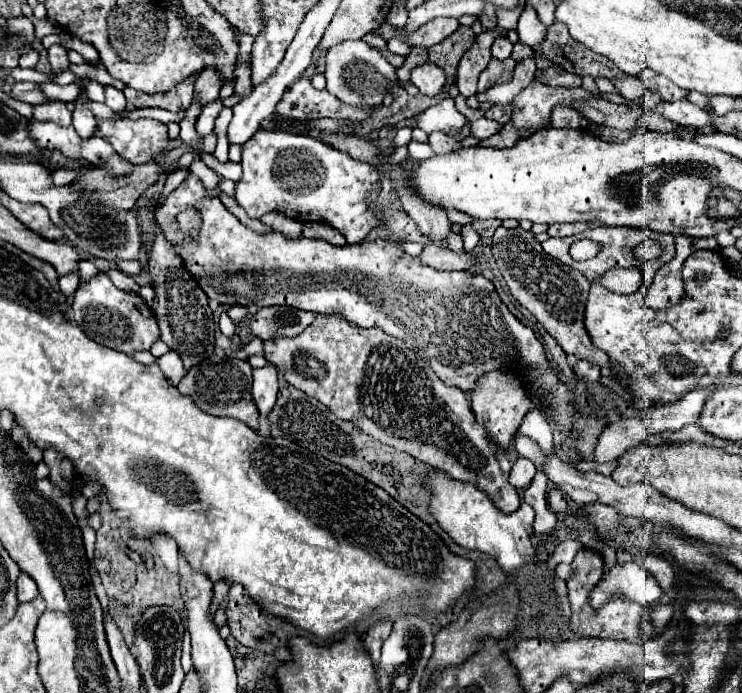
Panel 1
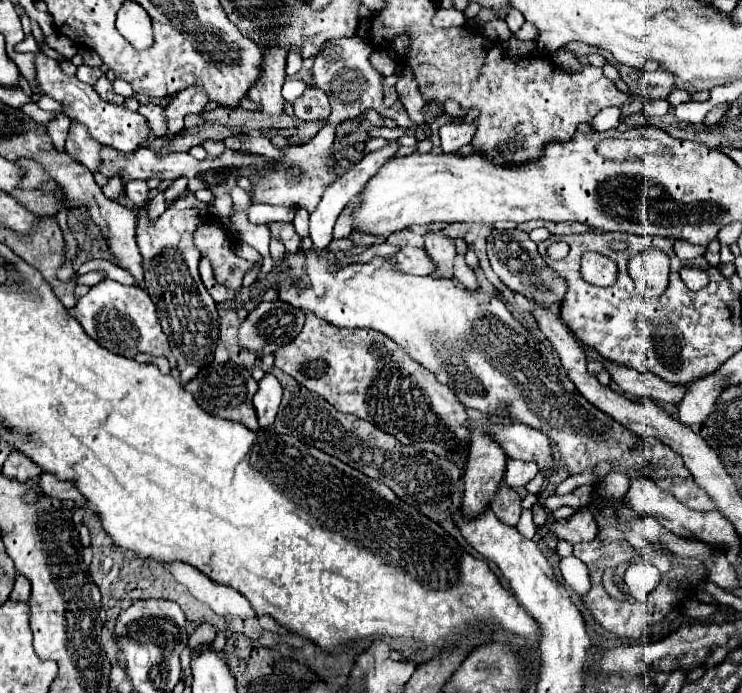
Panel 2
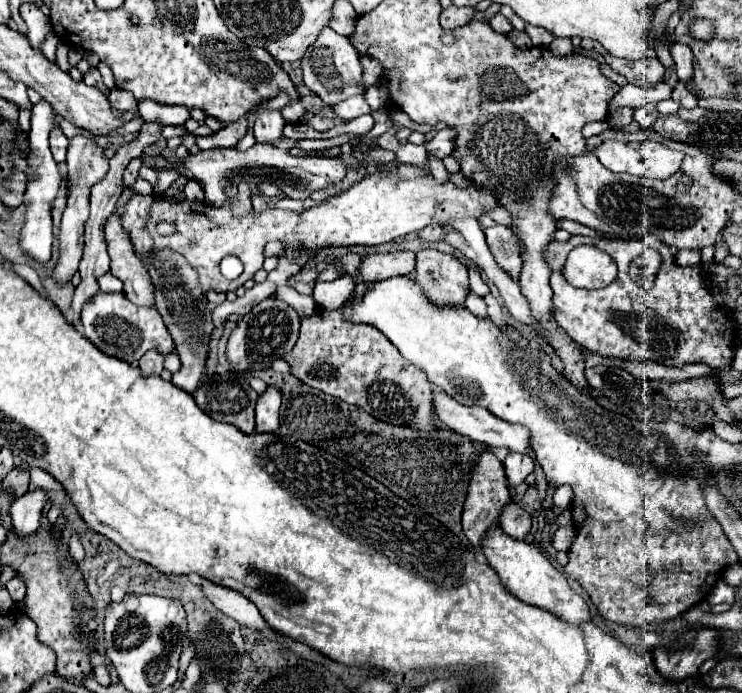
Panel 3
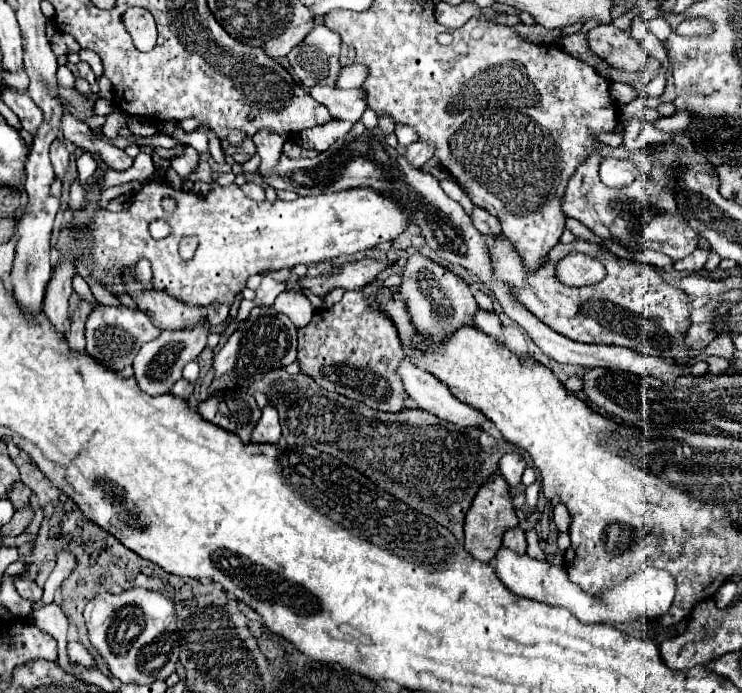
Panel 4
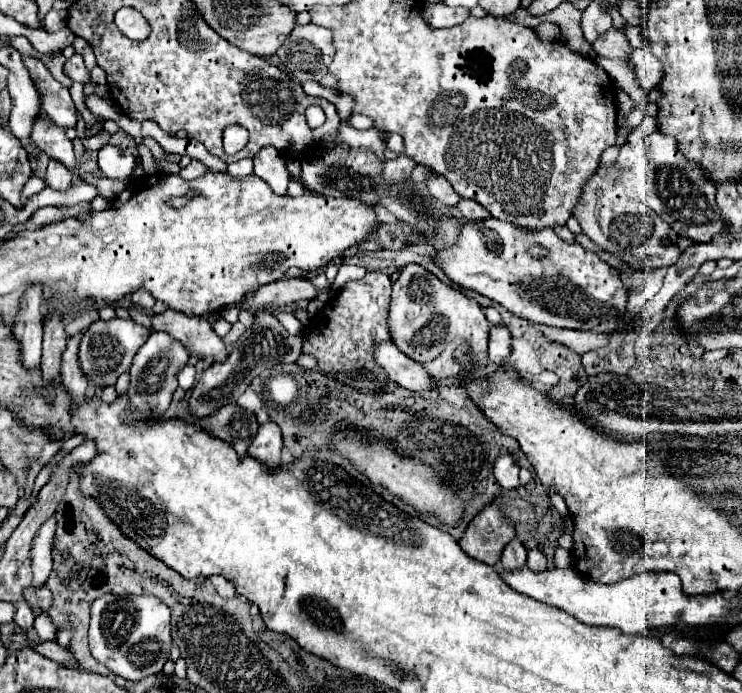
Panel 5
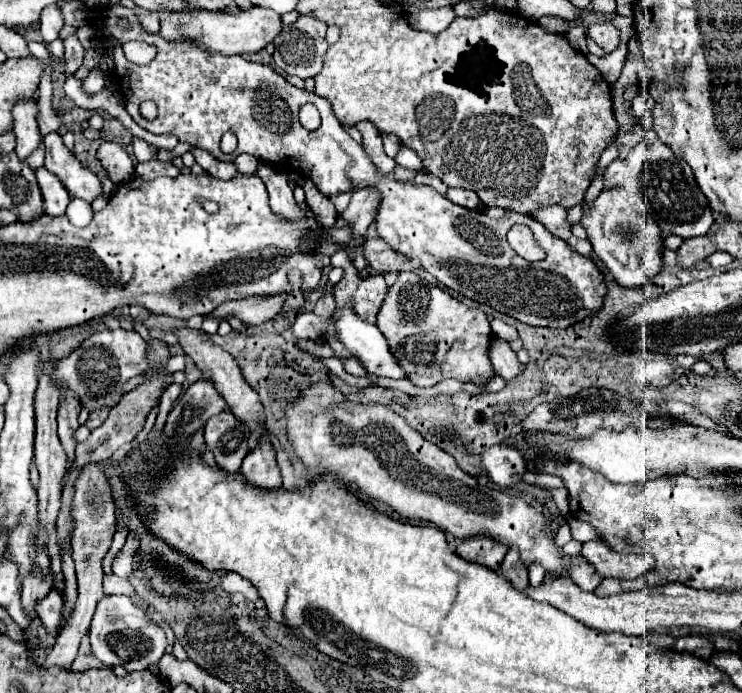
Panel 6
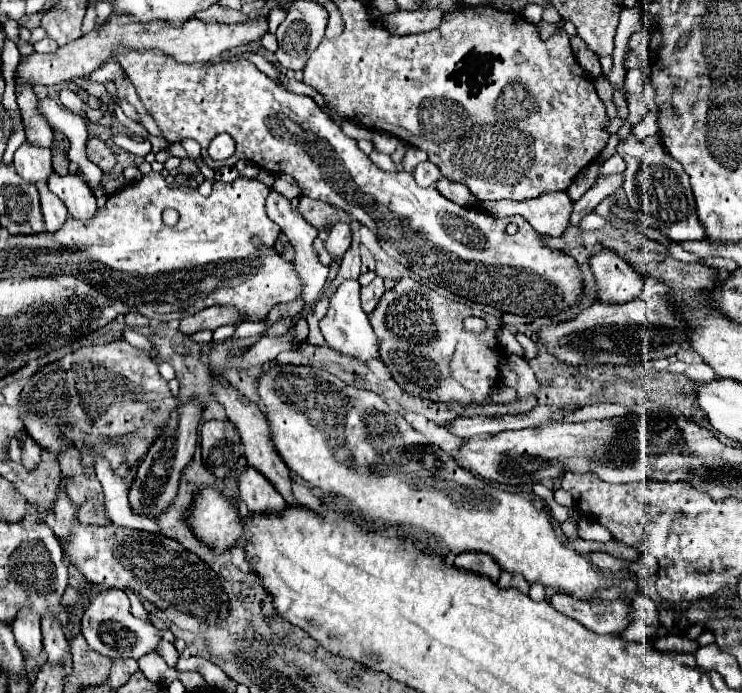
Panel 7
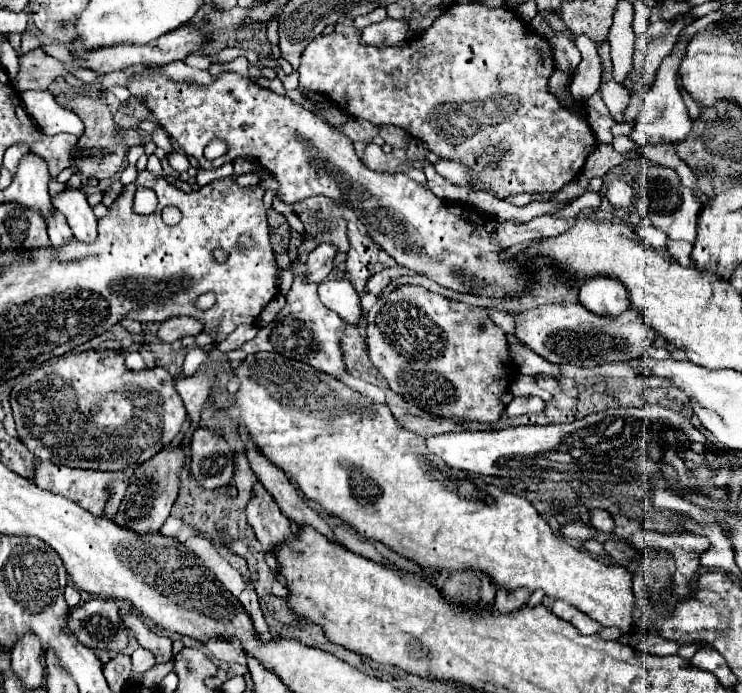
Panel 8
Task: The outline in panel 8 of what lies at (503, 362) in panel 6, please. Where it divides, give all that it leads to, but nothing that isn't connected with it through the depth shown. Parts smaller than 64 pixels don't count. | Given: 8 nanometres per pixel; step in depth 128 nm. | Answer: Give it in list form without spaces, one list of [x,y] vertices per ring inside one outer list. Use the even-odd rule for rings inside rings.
[[[516,396],[508,406],[506,414],[508,416],[522,416],[522,414],[538,414],[544,410],[544,400],[538,396]]]

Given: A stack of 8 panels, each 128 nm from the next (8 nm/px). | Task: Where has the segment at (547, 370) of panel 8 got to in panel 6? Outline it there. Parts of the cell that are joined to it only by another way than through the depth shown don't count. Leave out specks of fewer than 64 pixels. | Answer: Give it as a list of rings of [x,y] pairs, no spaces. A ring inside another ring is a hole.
[[[490,318],[490,324],[492,324],[492,332],[498,336],[498,338],[502,338],[502,340],[512,340],[512,338],[516,338],[518,334],[514,332],[514,328],[510,326],[510,324],[506,324],[506,322],[502,322],[500,318]]]

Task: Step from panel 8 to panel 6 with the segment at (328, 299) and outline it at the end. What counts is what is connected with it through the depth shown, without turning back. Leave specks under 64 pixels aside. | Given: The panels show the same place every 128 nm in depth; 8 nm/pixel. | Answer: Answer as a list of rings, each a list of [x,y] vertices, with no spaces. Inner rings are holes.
[[[342,308],[340,318],[334,320],[334,326],[342,344],[350,348],[350,354],[354,354],[370,374],[394,380],[406,378],[406,372],[390,352],[384,334],[376,326],[366,324],[360,316],[354,316],[352,308]],[[313,312],[299,313],[296,322],[292,326],[292,334],[296,338],[316,340],[316,338],[322,336],[322,332],[326,332],[330,322],[332,322],[332,318],[322,318]]]

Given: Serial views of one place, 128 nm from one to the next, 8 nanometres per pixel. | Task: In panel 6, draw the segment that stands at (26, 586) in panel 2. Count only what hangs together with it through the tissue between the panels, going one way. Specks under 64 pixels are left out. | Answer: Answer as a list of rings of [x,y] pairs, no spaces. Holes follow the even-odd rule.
[[[50,590],[44,600],[38,602],[34,608],[38,618],[40,618],[44,628],[48,632],[58,632],[60,630],[60,620],[62,620],[62,594],[58,590]]]

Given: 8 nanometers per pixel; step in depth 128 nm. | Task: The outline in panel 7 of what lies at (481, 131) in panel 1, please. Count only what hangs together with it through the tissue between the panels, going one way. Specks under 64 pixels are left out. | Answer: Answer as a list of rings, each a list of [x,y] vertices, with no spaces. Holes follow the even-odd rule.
[[[336,222],[330,230],[330,238],[324,242],[330,256],[342,256],[352,242],[352,228],[346,222]]]

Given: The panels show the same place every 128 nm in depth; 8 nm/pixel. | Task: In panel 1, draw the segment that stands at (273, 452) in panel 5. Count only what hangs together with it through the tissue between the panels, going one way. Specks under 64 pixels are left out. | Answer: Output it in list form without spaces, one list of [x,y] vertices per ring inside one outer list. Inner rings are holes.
[[[266,364],[262,368],[254,368],[252,378],[254,378],[254,386],[252,386],[254,402],[260,414],[266,416],[270,414],[270,408],[274,406],[278,394],[278,370],[274,364]]]

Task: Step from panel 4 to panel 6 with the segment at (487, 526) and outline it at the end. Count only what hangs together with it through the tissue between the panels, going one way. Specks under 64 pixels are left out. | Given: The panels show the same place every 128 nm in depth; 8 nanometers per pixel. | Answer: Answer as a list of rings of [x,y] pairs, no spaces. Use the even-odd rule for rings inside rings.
[[[472,536],[472,538],[462,540],[456,552],[468,562],[478,562],[492,570],[498,570],[504,554],[508,552],[508,546],[490,536]]]

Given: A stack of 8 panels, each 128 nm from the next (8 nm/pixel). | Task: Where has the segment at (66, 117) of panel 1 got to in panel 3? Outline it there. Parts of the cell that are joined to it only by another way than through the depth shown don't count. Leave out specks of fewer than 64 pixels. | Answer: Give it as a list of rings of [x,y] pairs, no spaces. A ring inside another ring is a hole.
[[[54,126],[50,132],[50,150],[58,164],[62,164],[66,160],[66,148],[68,148],[68,138],[64,136],[60,126]]]

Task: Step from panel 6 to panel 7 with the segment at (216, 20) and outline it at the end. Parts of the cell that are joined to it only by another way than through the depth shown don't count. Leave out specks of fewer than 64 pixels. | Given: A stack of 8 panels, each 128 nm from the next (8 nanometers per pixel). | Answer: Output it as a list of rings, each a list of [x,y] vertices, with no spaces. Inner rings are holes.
[[[116,12],[106,26],[102,26],[100,30],[92,30],[90,34],[58,48],[54,54],[32,52],[30,56],[24,56],[14,72],[14,80],[32,88],[36,84],[52,86],[52,84],[60,84],[62,80],[74,80],[84,74],[92,74],[108,58],[116,58],[120,44],[124,44],[126,50],[160,48],[162,52],[174,56],[178,62],[184,62],[184,64],[208,62],[208,60],[214,60],[214,58],[222,56],[222,52],[228,52],[236,46],[244,46],[244,44],[262,40],[262,36],[266,32],[268,32],[268,18],[262,18],[262,16],[248,20],[244,24],[220,24],[220,22],[206,24],[198,18],[190,18],[180,26],[172,26],[172,24],[166,24],[160,20],[152,20],[148,26],[142,26],[142,24],[138,24],[138,20],[130,18],[128,14]]]

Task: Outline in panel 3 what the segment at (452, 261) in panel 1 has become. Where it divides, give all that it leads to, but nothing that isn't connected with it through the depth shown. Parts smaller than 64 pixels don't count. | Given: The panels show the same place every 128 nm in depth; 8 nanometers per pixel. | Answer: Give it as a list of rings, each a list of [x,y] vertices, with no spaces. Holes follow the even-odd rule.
[[[396,250],[396,252],[366,256],[360,264],[360,272],[362,272],[362,280],[366,284],[370,284],[370,282],[410,274],[410,272],[414,272],[414,266],[416,266],[416,254],[414,252]]]

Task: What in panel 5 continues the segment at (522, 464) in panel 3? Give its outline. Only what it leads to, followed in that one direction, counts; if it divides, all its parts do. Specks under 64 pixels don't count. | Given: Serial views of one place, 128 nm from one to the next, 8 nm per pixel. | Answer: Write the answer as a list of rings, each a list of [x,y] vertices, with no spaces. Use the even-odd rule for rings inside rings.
[[[500,456],[494,462],[494,476],[504,489],[514,490],[520,485],[520,467],[512,456]]]

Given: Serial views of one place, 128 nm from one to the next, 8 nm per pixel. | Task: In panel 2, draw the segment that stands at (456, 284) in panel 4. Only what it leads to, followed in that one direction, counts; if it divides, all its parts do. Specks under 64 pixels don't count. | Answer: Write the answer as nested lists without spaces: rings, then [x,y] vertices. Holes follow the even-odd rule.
[[[426,230],[424,240],[426,240],[426,252],[430,252],[432,260],[438,264],[438,276],[452,278],[454,250],[456,250],[452,238],[444,236],[442,230]]]

